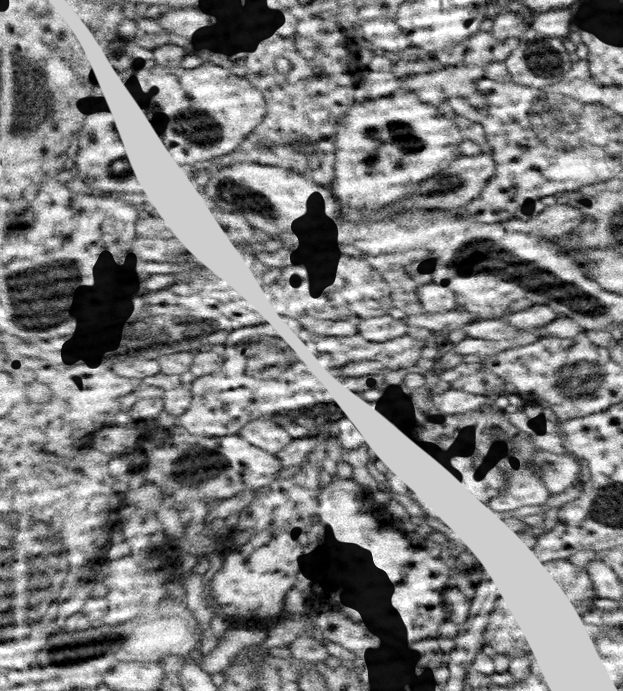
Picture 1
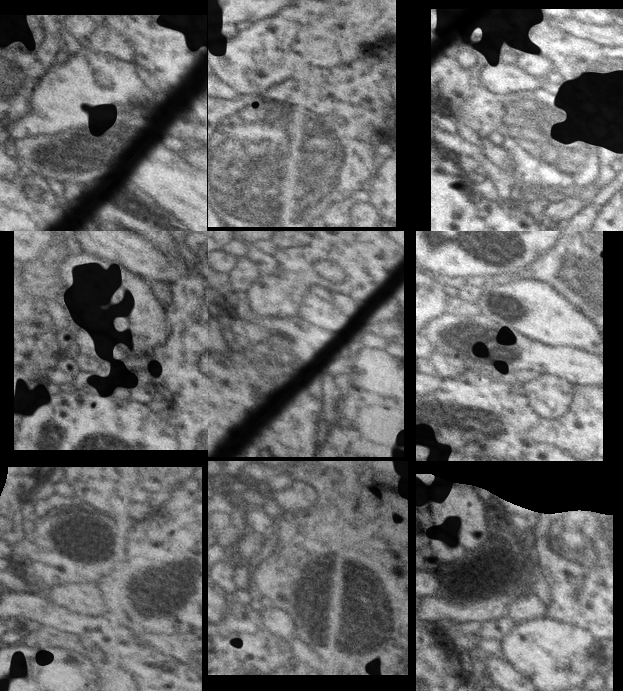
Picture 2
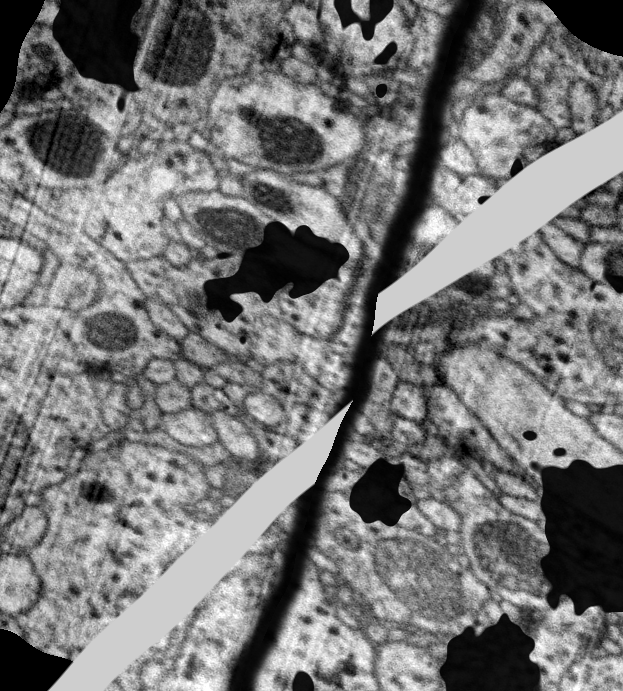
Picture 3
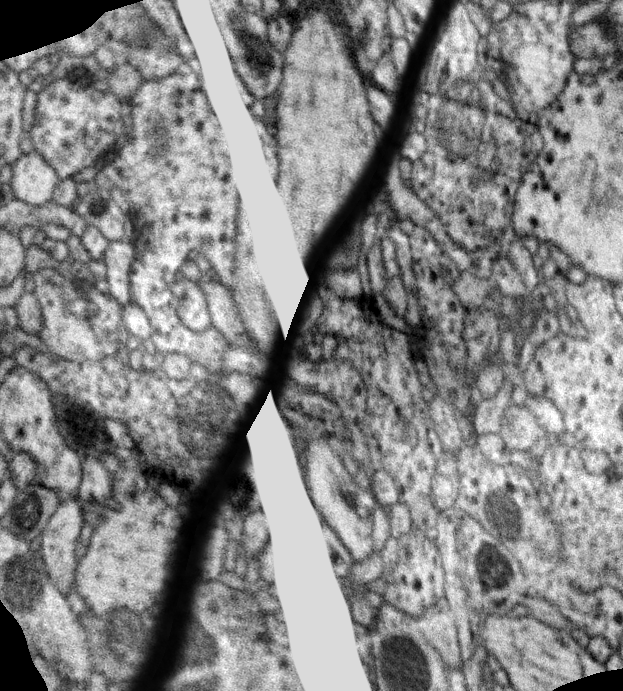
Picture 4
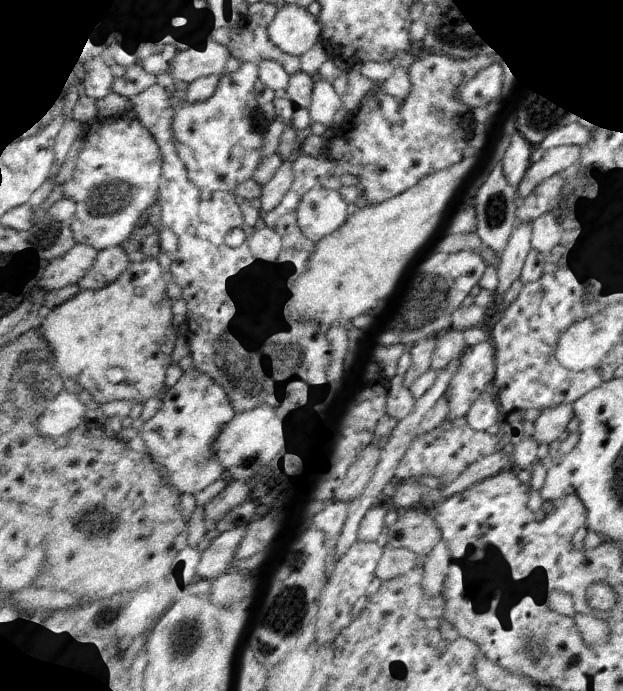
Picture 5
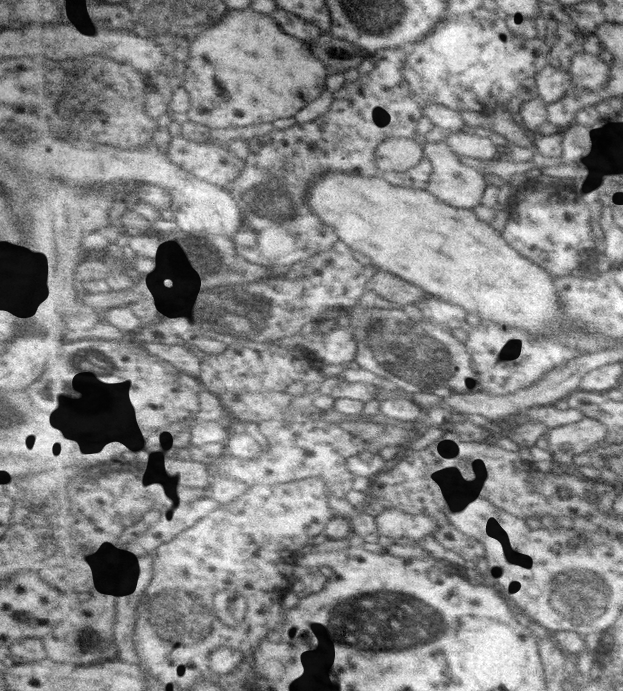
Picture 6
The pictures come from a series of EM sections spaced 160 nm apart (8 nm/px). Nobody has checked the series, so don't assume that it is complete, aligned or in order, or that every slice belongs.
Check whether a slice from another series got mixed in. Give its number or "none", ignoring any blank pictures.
none

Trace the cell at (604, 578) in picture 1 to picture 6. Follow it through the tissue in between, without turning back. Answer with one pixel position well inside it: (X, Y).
(565, 580)

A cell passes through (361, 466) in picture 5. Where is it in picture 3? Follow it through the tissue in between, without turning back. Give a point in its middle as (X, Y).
(197, 350)

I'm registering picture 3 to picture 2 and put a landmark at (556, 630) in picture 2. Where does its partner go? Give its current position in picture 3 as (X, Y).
(514, 113)

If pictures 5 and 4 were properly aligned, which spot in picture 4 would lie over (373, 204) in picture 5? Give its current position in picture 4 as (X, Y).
(218, 254)

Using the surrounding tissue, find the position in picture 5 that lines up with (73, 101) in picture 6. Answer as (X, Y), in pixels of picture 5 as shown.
(61, 501)

